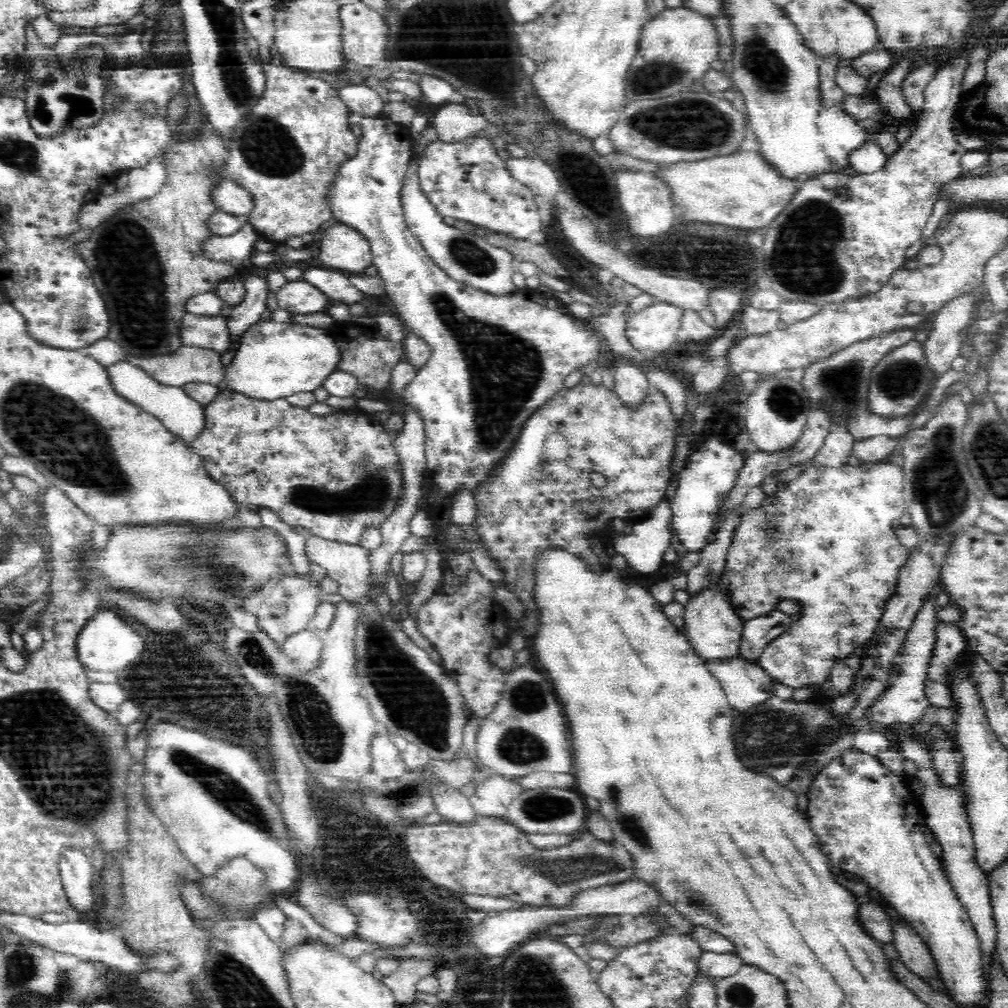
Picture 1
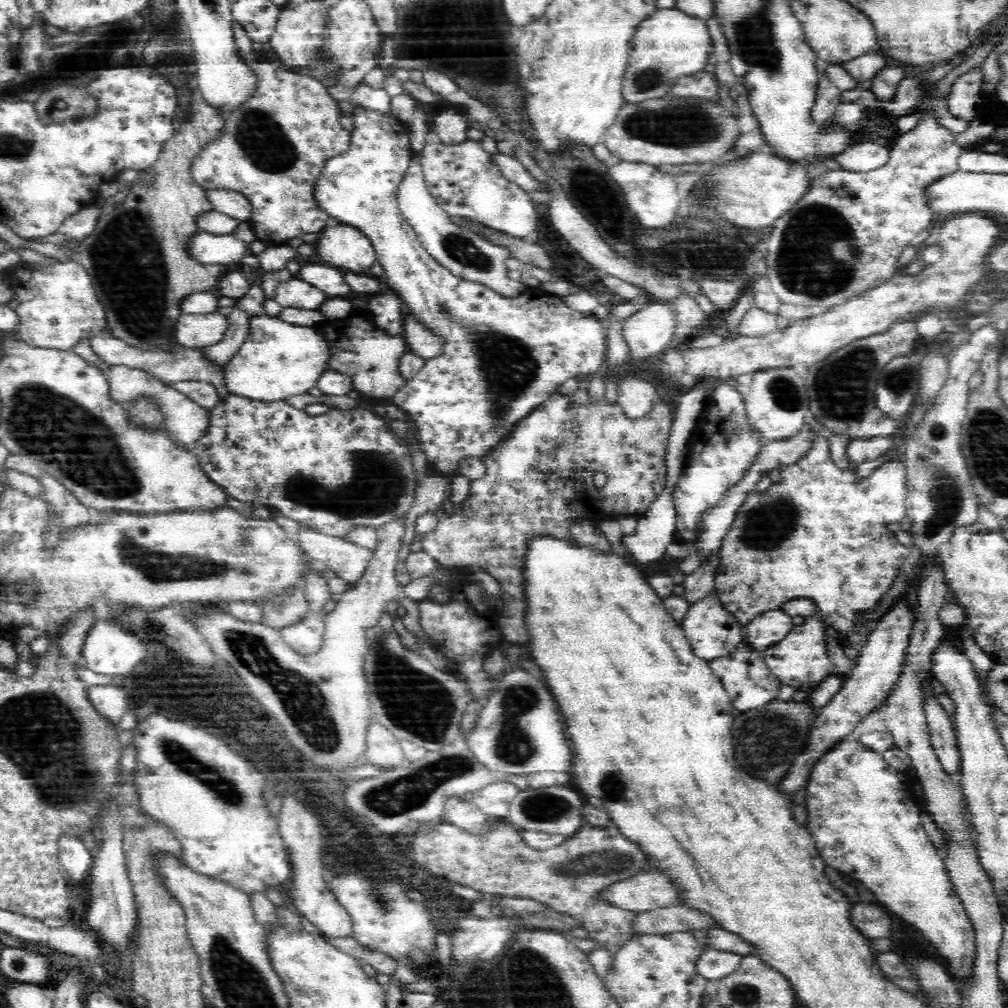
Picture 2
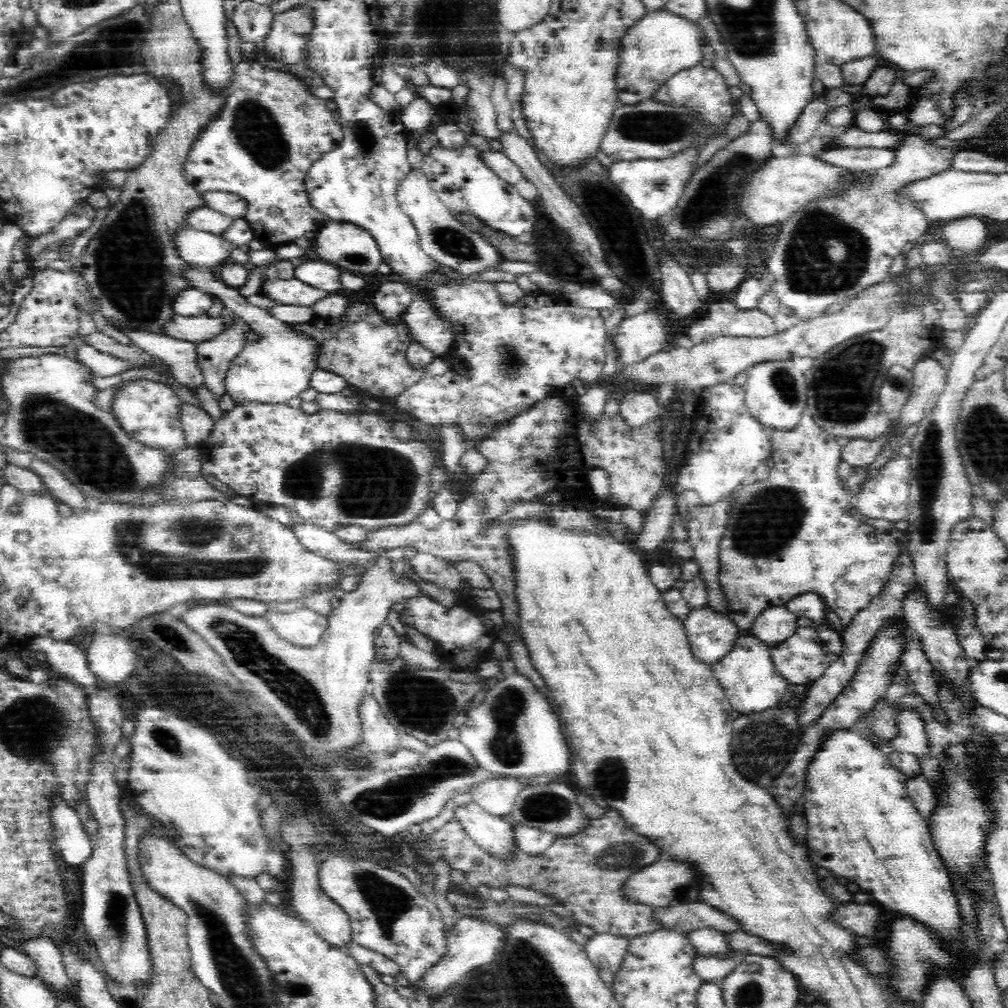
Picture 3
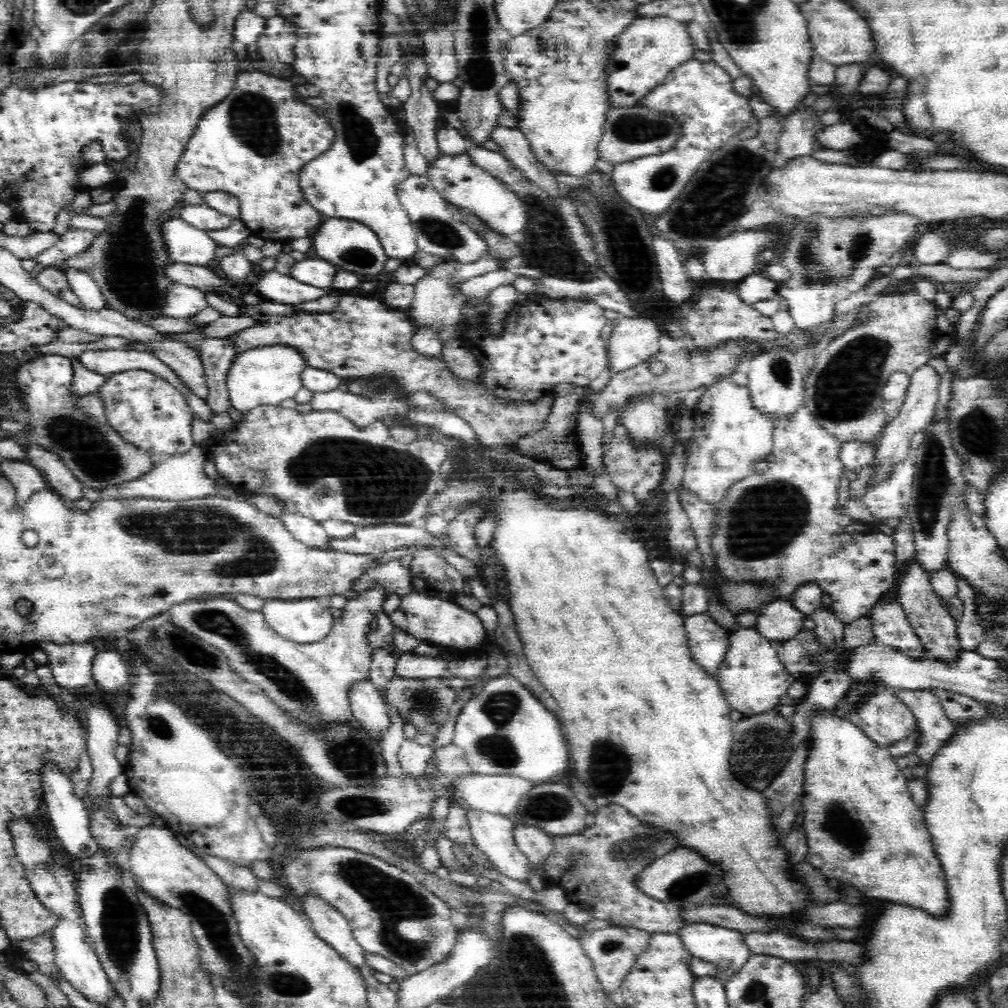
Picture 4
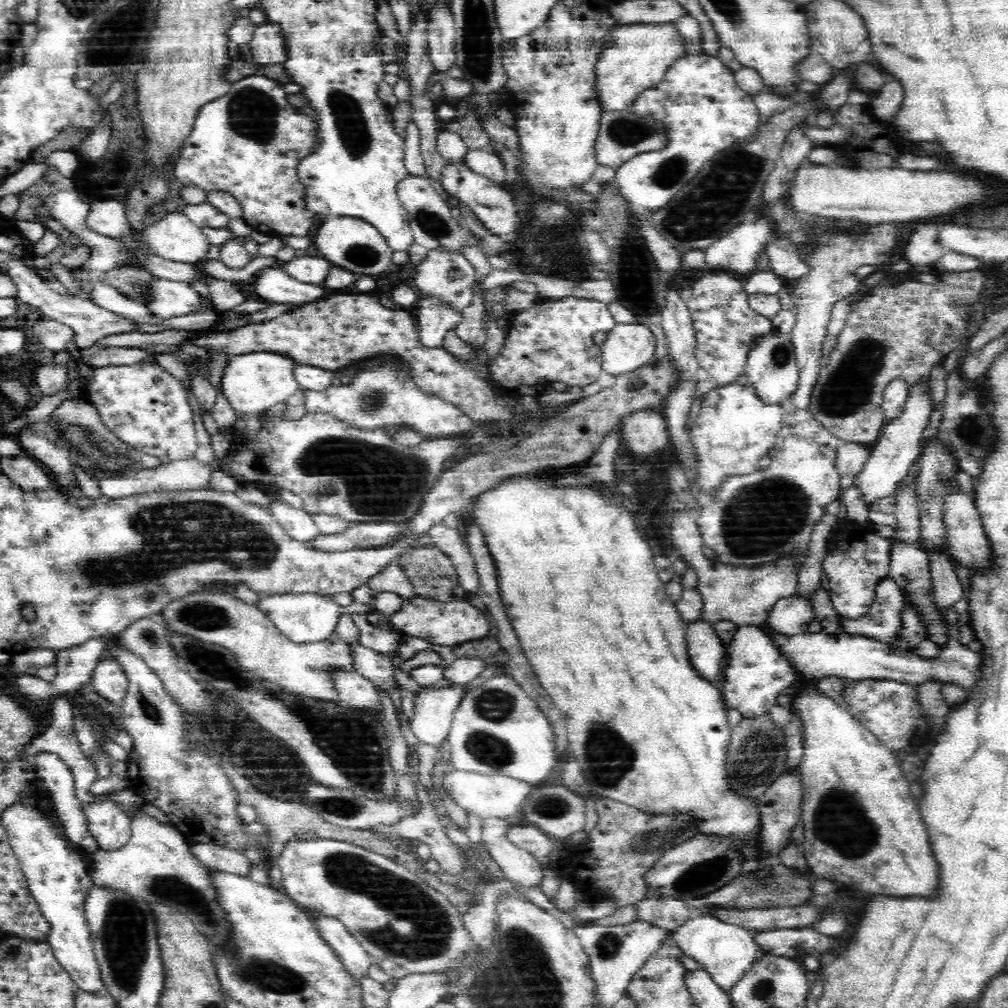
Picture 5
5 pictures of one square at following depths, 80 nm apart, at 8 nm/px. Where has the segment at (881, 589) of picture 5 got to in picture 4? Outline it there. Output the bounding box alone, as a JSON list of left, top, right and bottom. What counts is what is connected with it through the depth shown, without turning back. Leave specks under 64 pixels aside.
[867,593,931,659]

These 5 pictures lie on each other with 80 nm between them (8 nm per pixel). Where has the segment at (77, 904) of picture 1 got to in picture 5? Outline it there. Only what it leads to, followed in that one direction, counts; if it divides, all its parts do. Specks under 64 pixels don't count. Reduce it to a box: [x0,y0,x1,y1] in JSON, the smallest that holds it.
[33,752,99,853]

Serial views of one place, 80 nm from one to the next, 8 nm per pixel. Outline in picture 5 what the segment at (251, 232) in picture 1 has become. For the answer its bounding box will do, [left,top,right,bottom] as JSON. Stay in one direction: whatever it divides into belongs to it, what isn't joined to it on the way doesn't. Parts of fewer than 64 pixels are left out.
[136,212,210,263]

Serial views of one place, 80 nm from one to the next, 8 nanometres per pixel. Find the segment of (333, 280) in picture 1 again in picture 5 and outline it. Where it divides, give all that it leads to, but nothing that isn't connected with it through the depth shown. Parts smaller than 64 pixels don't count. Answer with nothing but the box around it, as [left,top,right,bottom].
[281,256,333,286]

